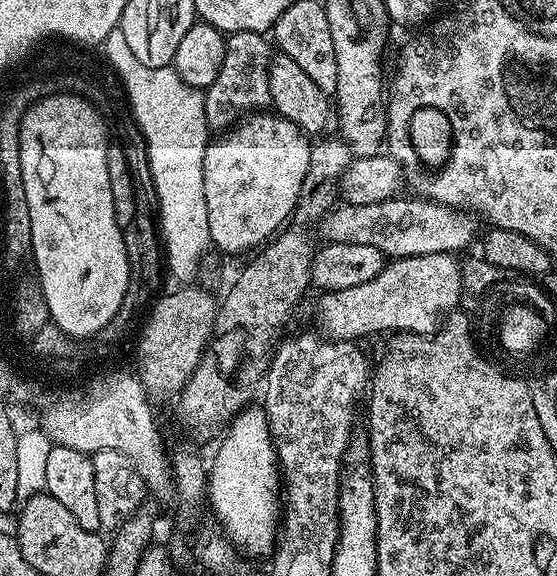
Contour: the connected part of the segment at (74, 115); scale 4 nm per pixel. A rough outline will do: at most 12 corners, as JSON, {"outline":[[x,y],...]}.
{"outline":[[86,95],[20,122],[30,255],[74,338],[133,279],[109,124]]}

